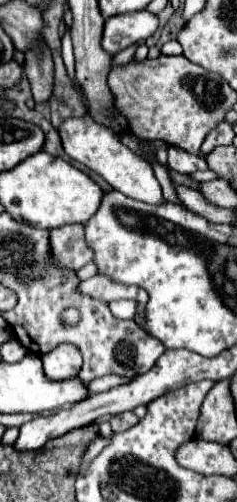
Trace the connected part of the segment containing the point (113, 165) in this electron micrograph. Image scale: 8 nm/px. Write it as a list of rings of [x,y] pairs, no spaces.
[[[85,113],[81,117],[65,119],[59,125],[59,137],[61,137],[65,153],[71,159],[75,159],[75,161],[83,163],[85,167],[89,167],[91,171],[99,173],[113,189],[117,189],[137,201],[147,201],[153,205],[163,203],[161,185],[155,179],[151,165],[147,165],[147,161],[139,161],[139,157],[135,157],[135,153],[131,153],[131,149],[127,149],[127,145],[123,145],[119,141],[119,137],[115,137],[115,133],[111,133],[107,129],[107,125],[99,125],[95,119],[91,119],[89,113]]]

